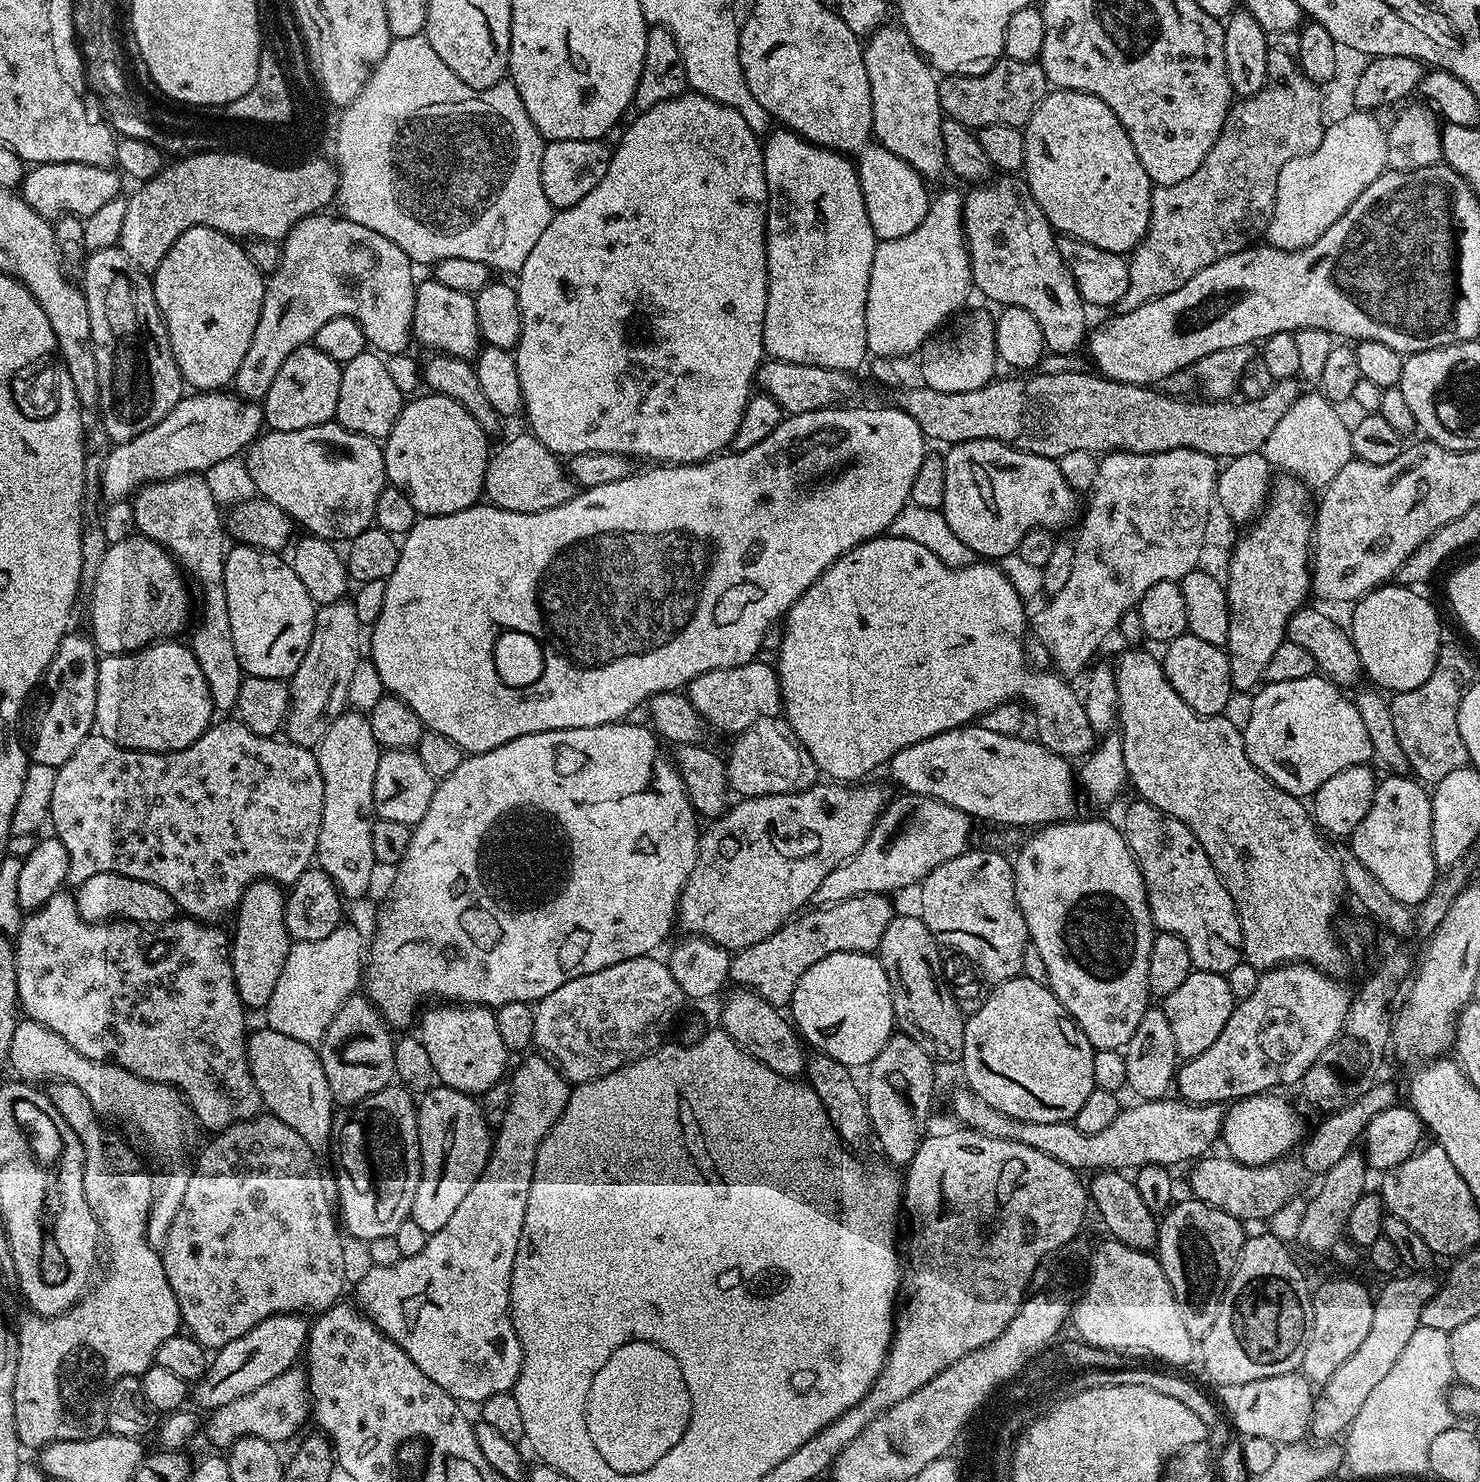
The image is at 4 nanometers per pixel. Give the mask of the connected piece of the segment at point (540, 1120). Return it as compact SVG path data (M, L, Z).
M543 1054L532 1055L525 1055L521 1059L525 1060L516 1069L511 1069L510 1110L506 1110L506 1118L502 1118L499 1128L495 1129L486 1170L482 1170L478 1182L470 1186L450 1222L446 1222L442 1230L429 1235L426 1246L422 1246L422 1254L405 1256L394 1262L394 1266L369 1267L369 1272L356 1284L355 1303L372 1325L406 1350L414 1366L418 1366L430 1382L438 1382L446 1394L465 1405L479 1406L494 1394L512 1392L522 1370L524 1355L512 1325L510 1307L514 1258L522 1238L526 1198L530 1198L530 1182L534 1178L538 1150L548 1131L564 1113L570 1095L569 1081L565 1080L560 1069Z

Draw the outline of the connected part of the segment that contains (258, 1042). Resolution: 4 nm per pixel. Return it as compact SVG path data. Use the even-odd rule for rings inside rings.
M261 1026L257 1032L253 1031L248 1037L248 1065L260 1091L263 1107L271 1115L286 1122L292 1130L298 1130L298 1134L302 1134L302 1138L312 1147L313 1152L323 1154L327 1148L329 1151L334 1144L334 1120L332 1124L334 1101L330 1082L326 1082L326 1070L322 1070L319 1051L311 1044L298 1042L298 1038L290 1034L278 1034L278 1030Z

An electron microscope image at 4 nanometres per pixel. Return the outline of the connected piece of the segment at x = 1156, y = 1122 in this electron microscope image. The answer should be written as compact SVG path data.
M961 1086L952 1096L952 1112L957 1116L959 1123L965 1128L972 1128L982 1134L990 1134L998 1138L1006 1138L1010 1142L1022 1142L1022 1146L1034 1146L1034 1150L1042 1150L1042 1154L1050 1154L1058 1162L1077 1170L1092 1168L1091 1170L1135 1170L1147 1164L1184 1164L1195 1162L1209 1155L1212 1143L1221 1139L1224 1130L1225 1105L1222 1104L1190 1104L1179 1098L1165 1098L1163 1100L1140 1100L1133 1108L1121 1107L1118 1118L1106 1126L1098 1134L1082 1134L1075 1123L1063 1120L1062 1122L1026 1122L1016 1120L1012 1116L1002 1114L990 1106L978 1094L967 1086Z

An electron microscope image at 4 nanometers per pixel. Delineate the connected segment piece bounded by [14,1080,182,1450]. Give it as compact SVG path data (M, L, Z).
M62 1080L53 1083L49 1088L52 1089L47 1089L46 1095L52 1099L53 1109L57 1113L60 1111L68 1119L65 1120L67 1127L76 1131L76 1139L84 1146L84 1193L88 1199L90 1210L96 1216L96 1221L100 1223L103 1247L104 1244L108 1247L108 1273L105 1274L104 1281L100 1285L97 1283L91 1291L80 1299L79 1304L75 1304L69 1312L64 1312L61 1316L37 1316L35 1312L28 1310L25 1311L25 1316L20 1320L20 1344L18 1340L18 1351L14 1356L14 1361L18 1364L18 1374L14 1382L14 1422L16 1423L16 1433L21 1445L25 1449L33 1448L33 1450L39 1450L45 1448L47 1444L62 1442L63 1440L89 1440L101 1435L108 1426L109 1389L121 1383L127 1376L139 1377L147 1368L151 1368L156 1363L158 1346L162 1346L162 1342L166 1342L166 1338L177 1335L182 1328L180 1311L178 1310L178 1298L174 1298L174 1290L170 1290L170 1282L166 1278L166 1270L164 1269L164 1257L148 1242L148 1215L157 1193L157 1189L155 1187L152 1188L151 1174L140 1165L140 1160L136 1157L135 1150L118 1133L111 1132L104 1125L107 1123L92 1109L86 1094L82 1090L78 1090L78 1086Z

